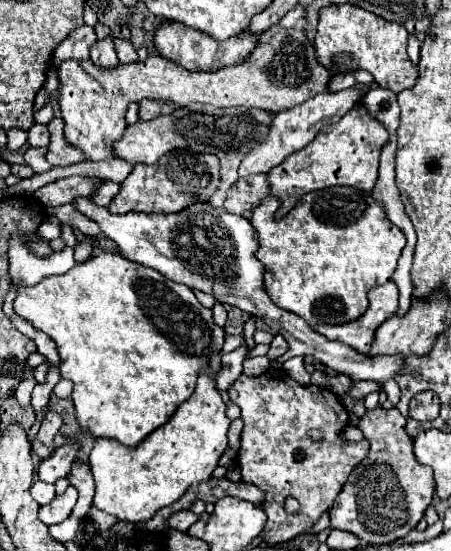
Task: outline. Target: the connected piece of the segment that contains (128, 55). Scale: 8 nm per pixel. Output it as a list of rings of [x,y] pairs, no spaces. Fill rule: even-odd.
[[[114,40],[114,42],[116,42],[116,54],[122,64],[130,64],[130,62],[138,60],[138,54],[136,54],[136,48],[132,46],[132,42],[128,42],[128,40]]]

